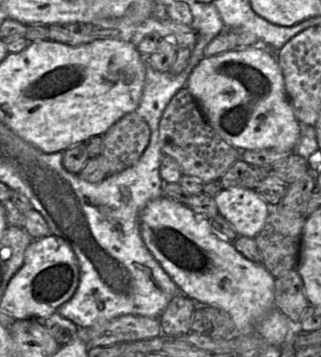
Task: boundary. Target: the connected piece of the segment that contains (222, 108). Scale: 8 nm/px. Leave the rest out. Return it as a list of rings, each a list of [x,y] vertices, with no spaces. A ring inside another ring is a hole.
[[[265,44],[204,57],[187,79],[186,87],[208,123],[239,151],[294,151],[300,139],[296,118],[285,89],[283,73]]]

